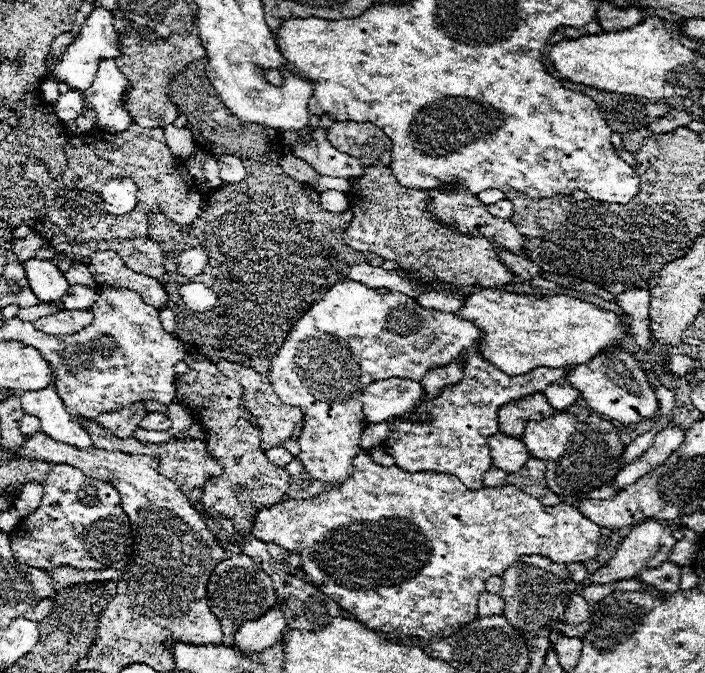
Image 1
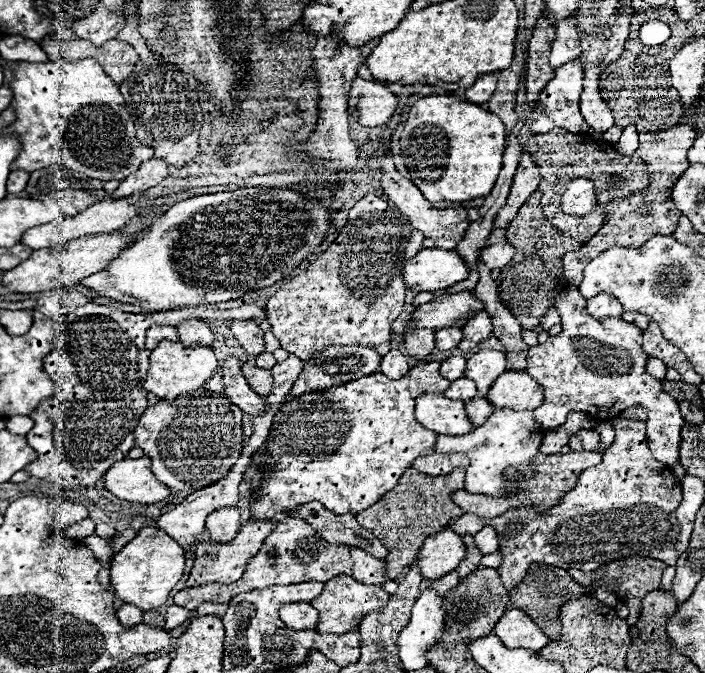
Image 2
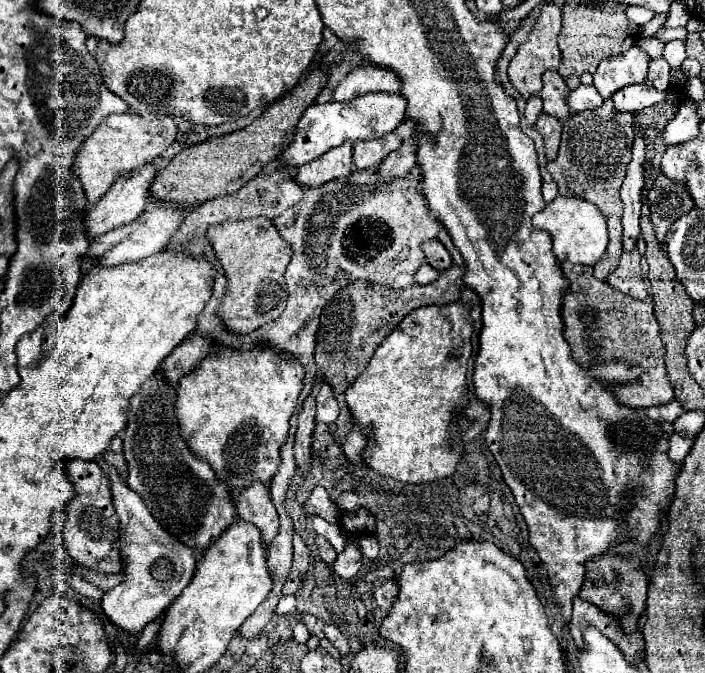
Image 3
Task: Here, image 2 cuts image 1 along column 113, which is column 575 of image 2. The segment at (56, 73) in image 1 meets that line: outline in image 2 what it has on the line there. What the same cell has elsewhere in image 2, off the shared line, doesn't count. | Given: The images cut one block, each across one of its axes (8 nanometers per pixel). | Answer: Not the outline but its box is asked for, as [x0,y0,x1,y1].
[550,18,580,68]

